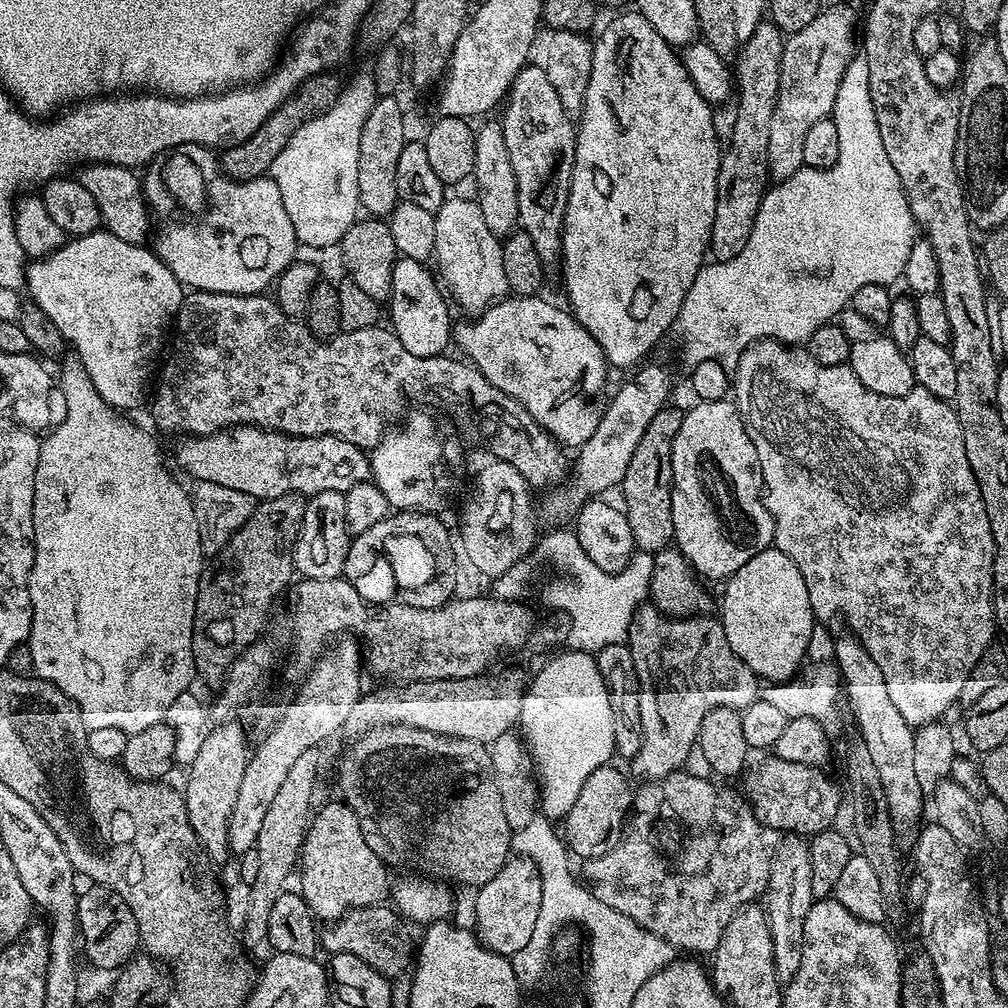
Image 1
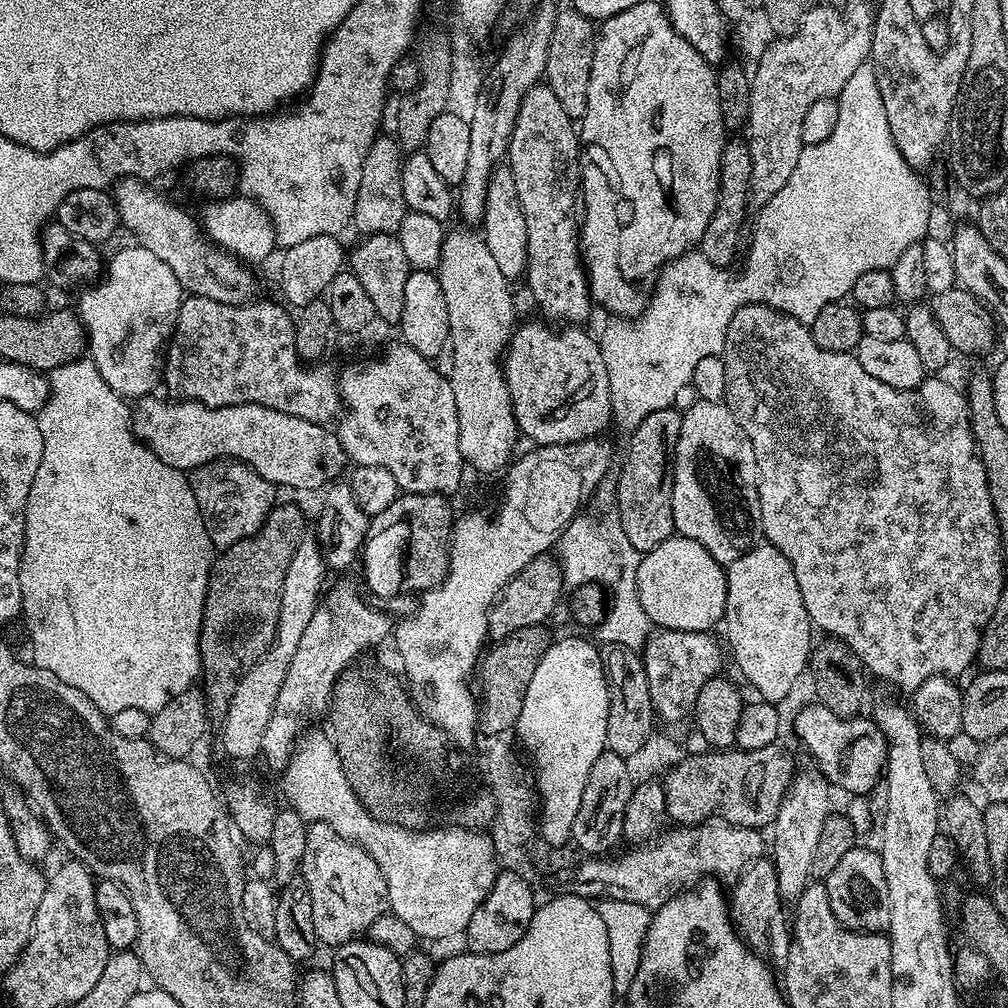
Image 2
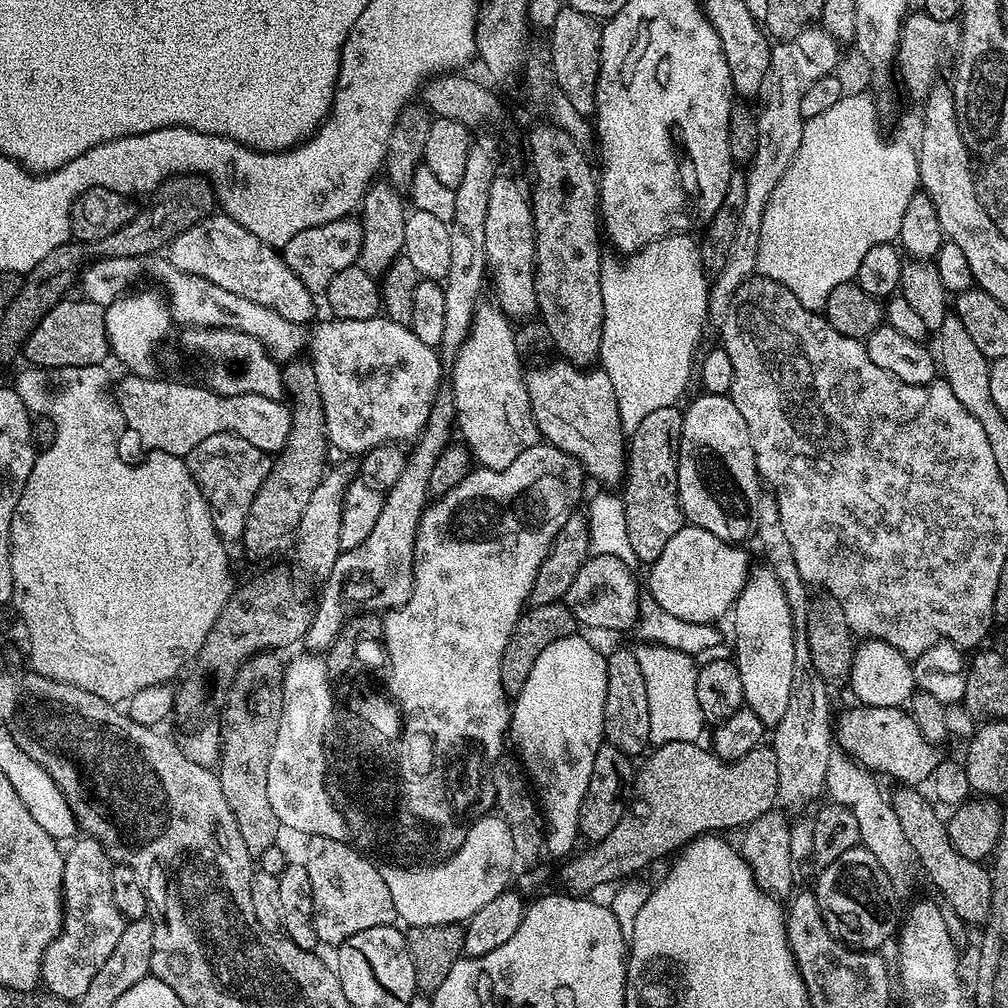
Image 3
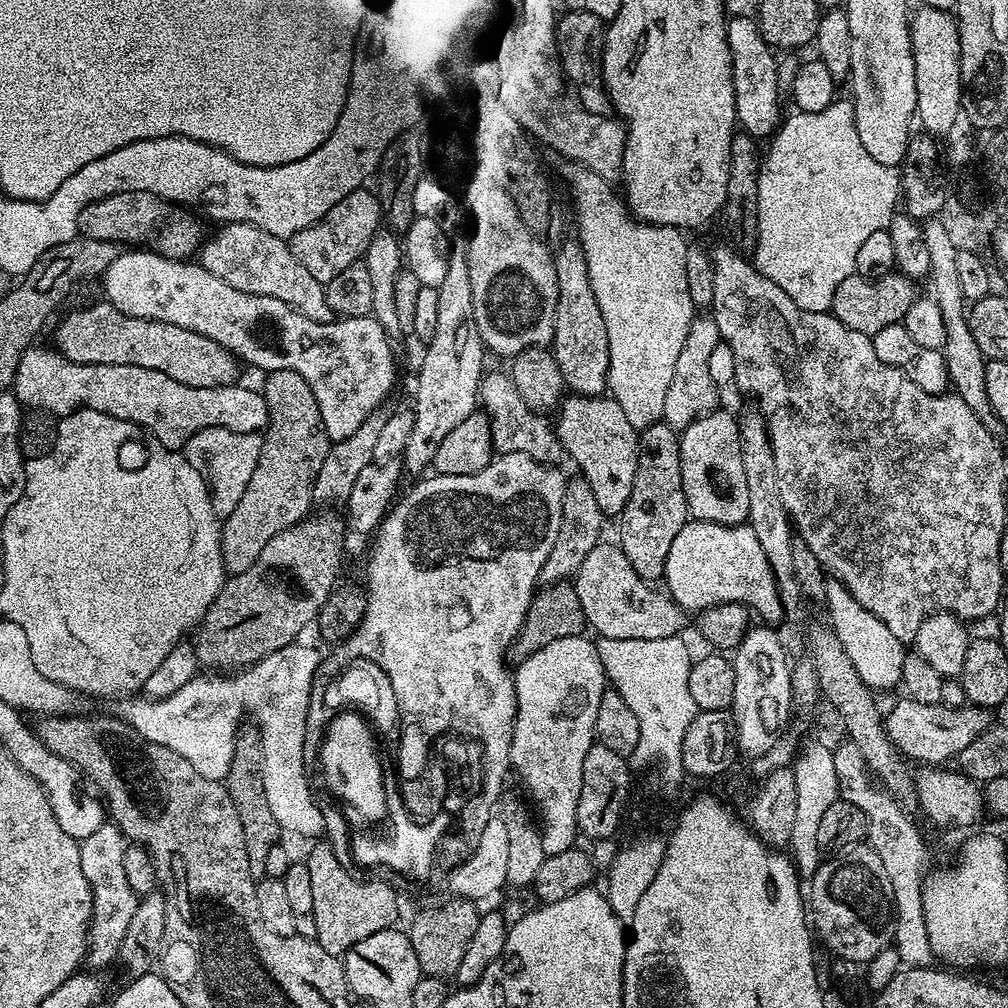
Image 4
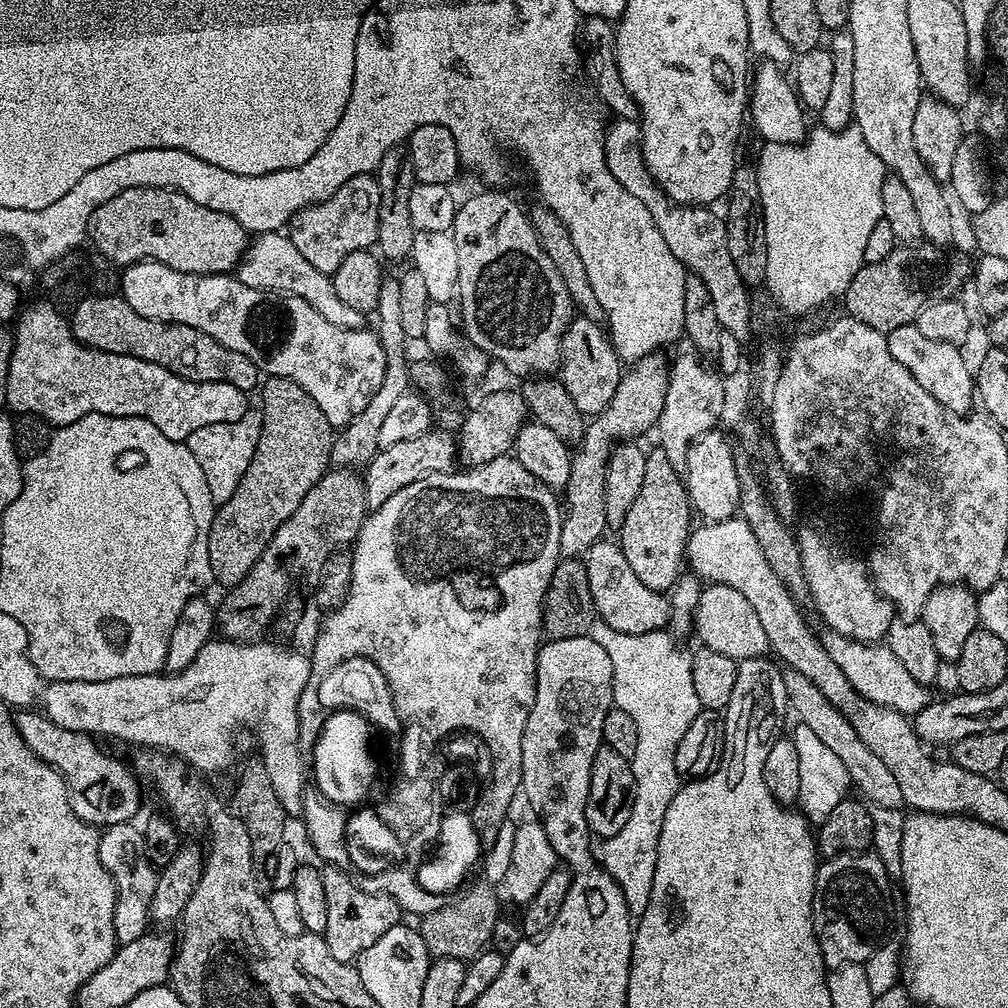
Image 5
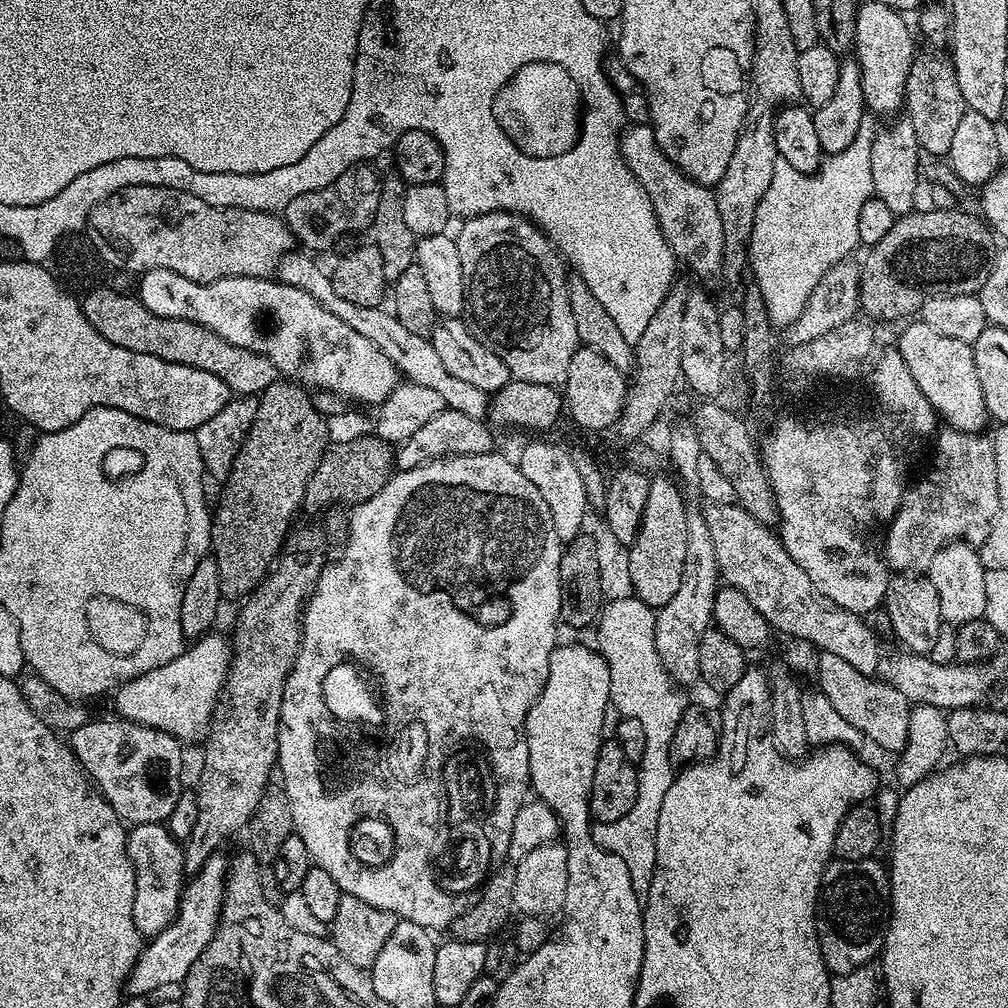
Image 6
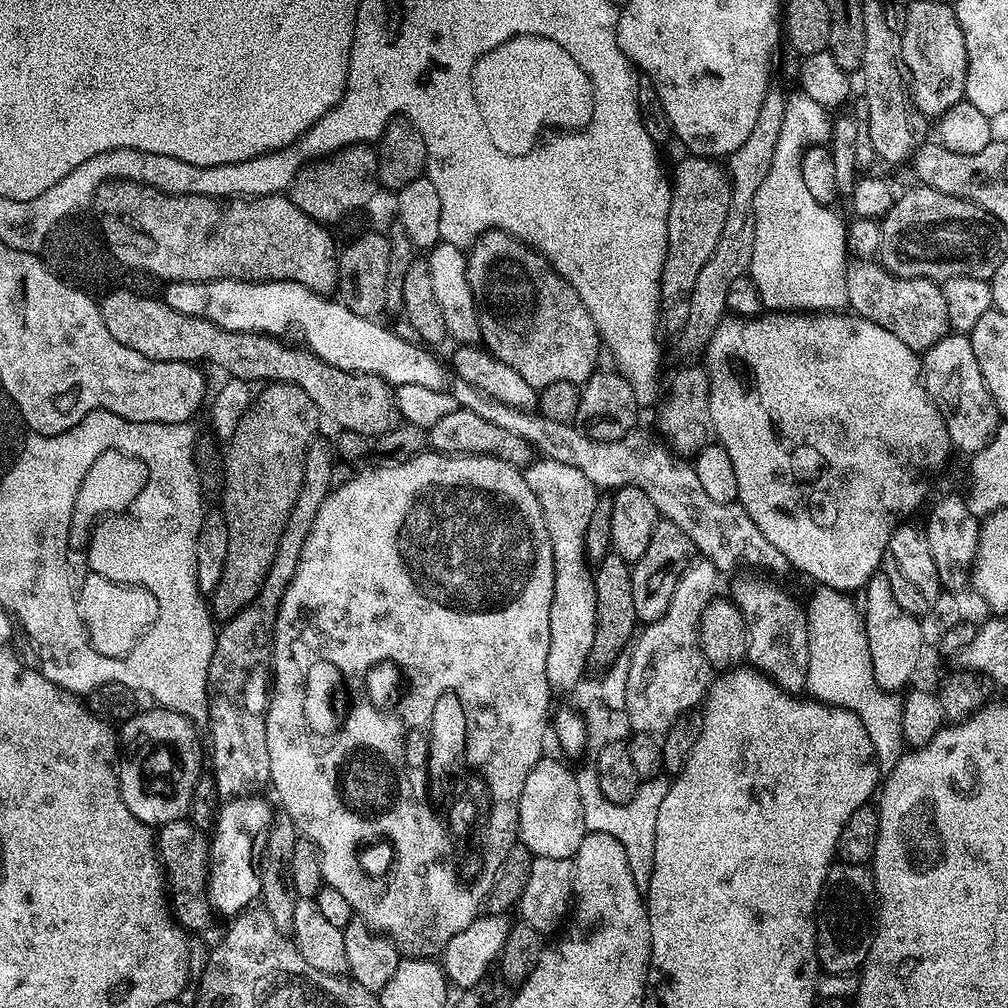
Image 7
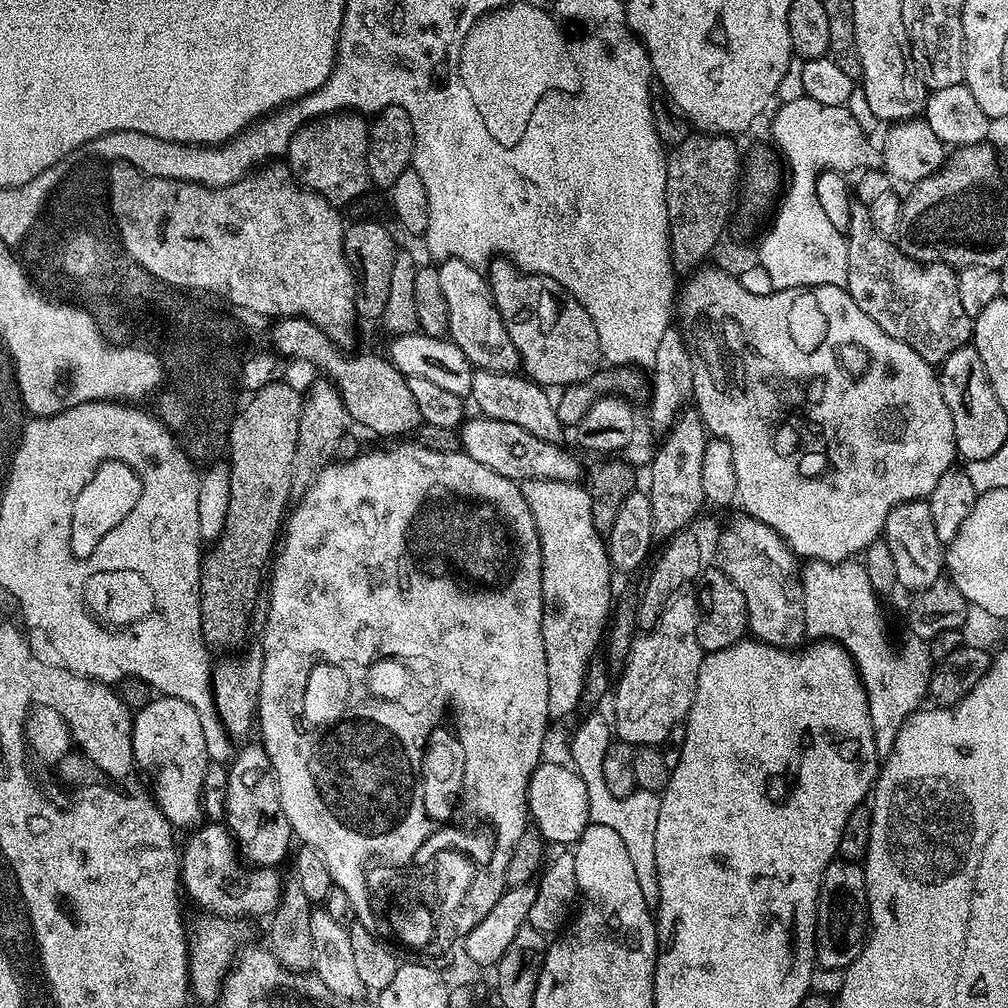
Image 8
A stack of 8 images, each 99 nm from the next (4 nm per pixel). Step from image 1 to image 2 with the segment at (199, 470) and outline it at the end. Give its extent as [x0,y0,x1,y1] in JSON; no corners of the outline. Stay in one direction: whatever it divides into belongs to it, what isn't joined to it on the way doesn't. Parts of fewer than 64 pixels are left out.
[132,395,346,489]

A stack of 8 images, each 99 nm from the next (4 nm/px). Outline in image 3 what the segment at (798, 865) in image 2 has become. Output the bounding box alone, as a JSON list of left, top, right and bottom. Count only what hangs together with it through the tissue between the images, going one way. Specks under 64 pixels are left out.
[756,493,834,807]

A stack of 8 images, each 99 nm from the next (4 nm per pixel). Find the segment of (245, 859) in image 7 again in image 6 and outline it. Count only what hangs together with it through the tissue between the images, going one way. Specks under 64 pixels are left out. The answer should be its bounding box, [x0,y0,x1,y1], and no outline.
[126,854,229,998]

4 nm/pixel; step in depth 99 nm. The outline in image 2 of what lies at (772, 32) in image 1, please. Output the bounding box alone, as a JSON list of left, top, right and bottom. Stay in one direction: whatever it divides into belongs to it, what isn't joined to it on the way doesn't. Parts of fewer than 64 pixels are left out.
[698,138,751,269]

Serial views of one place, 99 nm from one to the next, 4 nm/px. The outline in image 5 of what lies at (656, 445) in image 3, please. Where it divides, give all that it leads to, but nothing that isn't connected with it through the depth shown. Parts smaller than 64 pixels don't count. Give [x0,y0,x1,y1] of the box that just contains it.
[618,447,694,593]

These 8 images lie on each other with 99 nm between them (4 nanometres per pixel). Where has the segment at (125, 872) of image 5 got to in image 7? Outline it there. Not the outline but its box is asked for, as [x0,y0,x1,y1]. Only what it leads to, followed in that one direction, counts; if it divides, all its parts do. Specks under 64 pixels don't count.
[154,818,210,926]

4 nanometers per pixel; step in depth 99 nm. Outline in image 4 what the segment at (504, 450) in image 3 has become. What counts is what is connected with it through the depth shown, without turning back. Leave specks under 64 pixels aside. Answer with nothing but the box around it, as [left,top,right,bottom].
[478,371,566,466]

